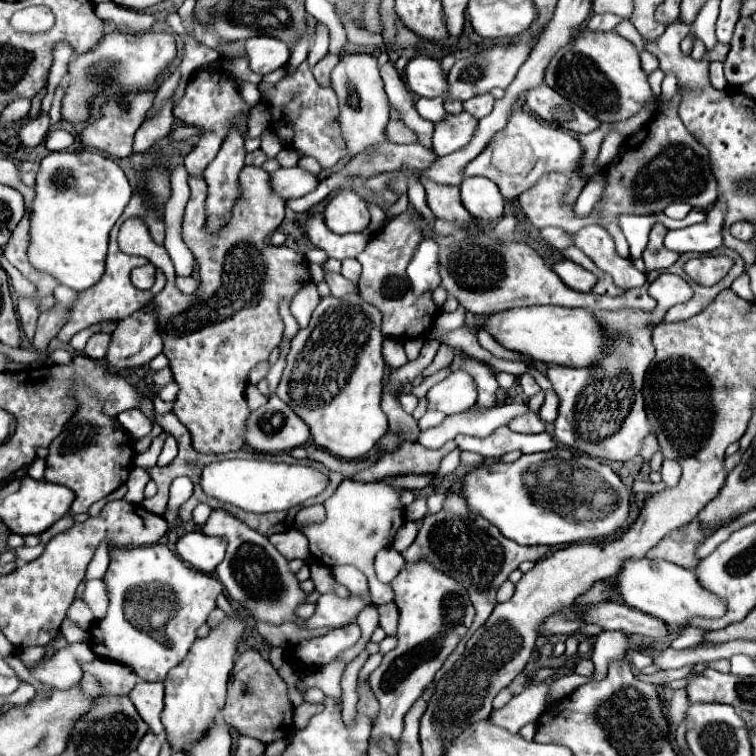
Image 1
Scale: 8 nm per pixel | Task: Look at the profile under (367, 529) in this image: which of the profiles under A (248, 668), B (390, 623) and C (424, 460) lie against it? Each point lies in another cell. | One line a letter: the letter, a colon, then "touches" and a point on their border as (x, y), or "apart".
A: apart
B: touches (384, 603)
C: touches (361, 482)

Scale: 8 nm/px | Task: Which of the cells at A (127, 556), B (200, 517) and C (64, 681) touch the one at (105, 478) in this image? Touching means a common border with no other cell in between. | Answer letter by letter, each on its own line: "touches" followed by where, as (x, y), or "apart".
A: apart
B: apart
C: apart

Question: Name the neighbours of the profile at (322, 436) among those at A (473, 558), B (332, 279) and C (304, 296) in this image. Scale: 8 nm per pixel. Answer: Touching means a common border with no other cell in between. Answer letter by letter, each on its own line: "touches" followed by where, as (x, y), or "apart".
A: apart
B: touches (342, 296)
C: touches (311, 315)

